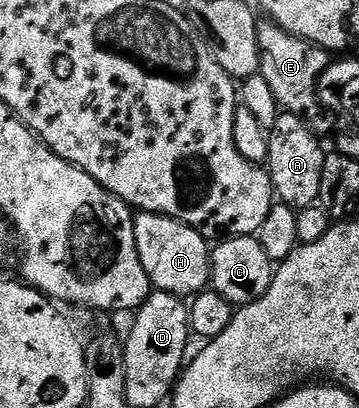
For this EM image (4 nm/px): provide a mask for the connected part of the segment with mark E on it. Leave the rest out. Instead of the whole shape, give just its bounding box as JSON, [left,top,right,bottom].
[257,21,333,121]

